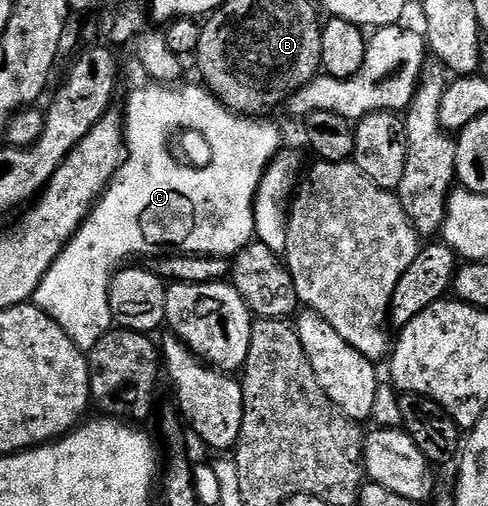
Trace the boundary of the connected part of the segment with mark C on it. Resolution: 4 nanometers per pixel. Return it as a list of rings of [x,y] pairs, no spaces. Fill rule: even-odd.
[[[148,83],[145,89],[133,91],[126,112],[124,162],[75,237],[60,252],[58,259],[54,259],[36,292],[35,305],[53,317],[62,331],[70,335],[72,342],[85,351],[91,351],[98,339],[113,328],[112,308],[108,305],[110,275],[127,262],[124,261],[127,257],[139,255],[140,241],[169,241],[174,247],[172,249],[181,254],[232,259],[256,236],[256,192],[268,165],[281,152],[280,133],[272,125],[263,125],[263,120],[233,113],[207,88],[186,84],[169,87],[167,84]],[[172,125],[206,126],[215,131],[217,150],[210,169],[204,173],[188,173],[188,169],[172,165],[168,153],[164,153],[164,133],[168,133]]]

